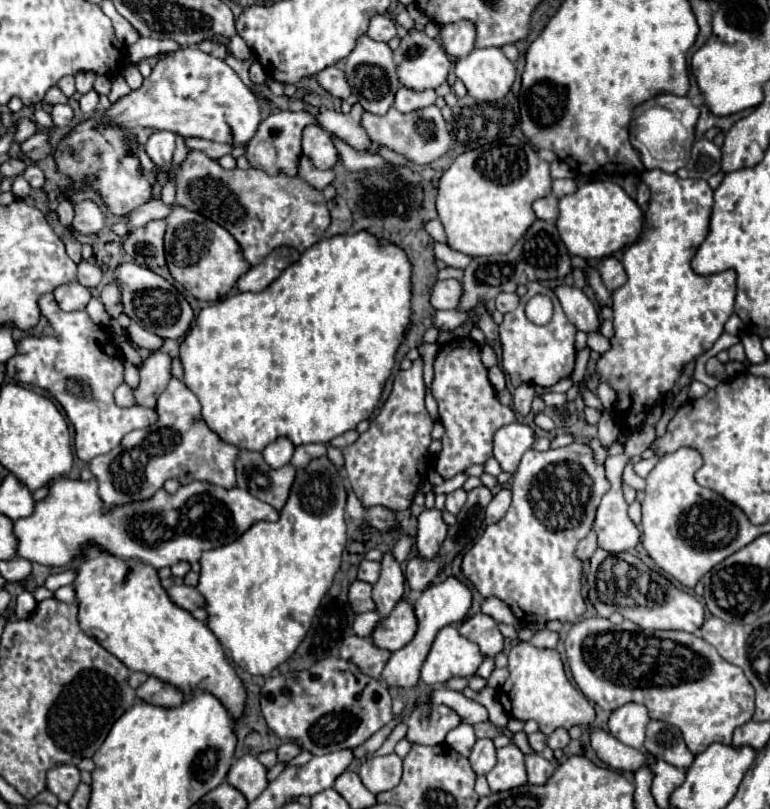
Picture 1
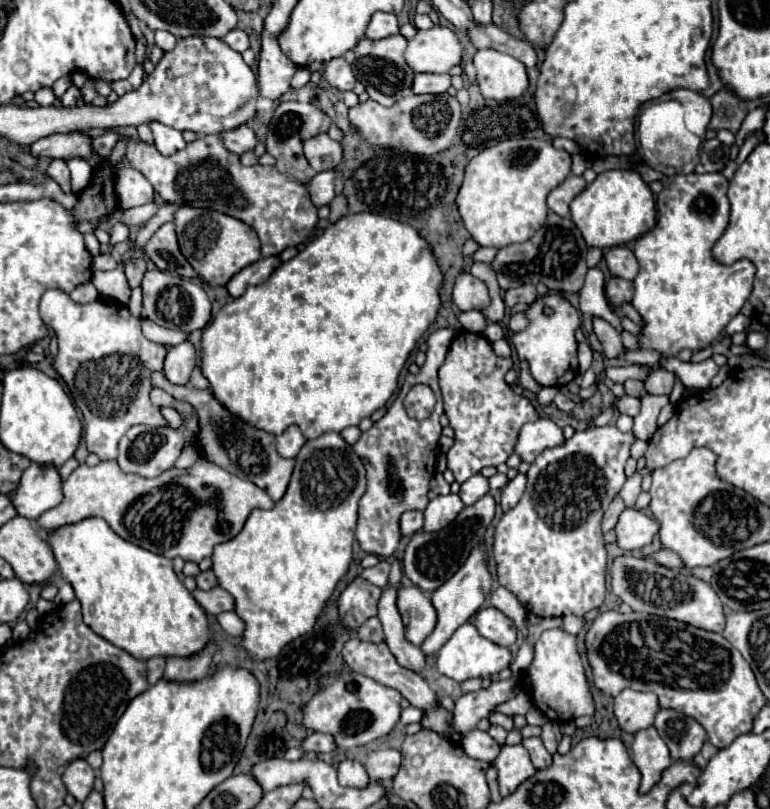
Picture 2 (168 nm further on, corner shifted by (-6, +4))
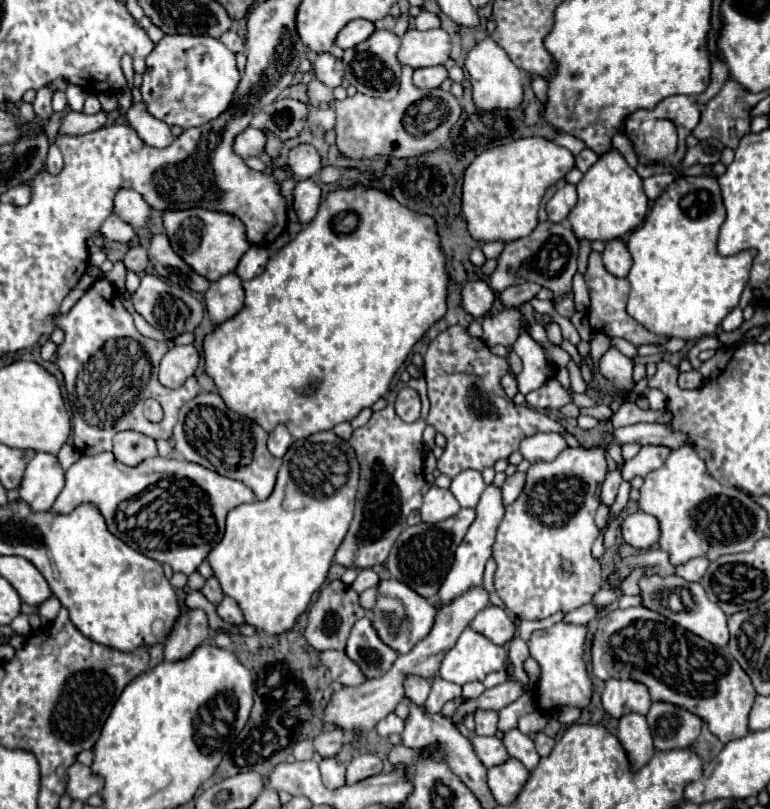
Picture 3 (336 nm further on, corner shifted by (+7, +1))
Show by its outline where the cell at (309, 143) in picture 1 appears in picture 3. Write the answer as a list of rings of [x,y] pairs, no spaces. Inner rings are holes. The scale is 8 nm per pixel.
[[[300,143],[294,149],[290,149],[290,153],[288,153],[288,169],[292,169],[292,173],[296,177],[310,179],[322,169],[320,153],[316,151],[314,145]]]

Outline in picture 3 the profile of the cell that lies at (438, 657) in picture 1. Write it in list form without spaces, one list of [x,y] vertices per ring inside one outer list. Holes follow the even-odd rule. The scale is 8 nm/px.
[[[470,627],[458,637],[456,645],[444,655],[438,677],[464,685],[468,681],[484,681],[488,673],[500,671],[508,659],[508,653],[492,645],[484,635]]]

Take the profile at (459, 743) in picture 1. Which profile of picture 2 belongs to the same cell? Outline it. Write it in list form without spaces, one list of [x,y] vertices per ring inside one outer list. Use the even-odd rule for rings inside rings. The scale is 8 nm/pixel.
[[[473,730],[473,732],[463,734],[461,748],[467,752],[467,756],[483,760],[483,762],[489,762],[489,764],[501,752],[501,744],[493,742],[493,738],[489,738],[489,734],[481,732],[481,730]]]

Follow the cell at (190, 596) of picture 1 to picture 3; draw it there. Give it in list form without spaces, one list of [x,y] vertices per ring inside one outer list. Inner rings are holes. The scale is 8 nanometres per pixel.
[[[222,597],[222,601],[216,605],[216,613],[220,619],[224,619],[226,623],[234,623],[240,625],[244,623],[244,617],[240,613],[240,607],[236,605],[236,601],[232,601],[230,597]]]

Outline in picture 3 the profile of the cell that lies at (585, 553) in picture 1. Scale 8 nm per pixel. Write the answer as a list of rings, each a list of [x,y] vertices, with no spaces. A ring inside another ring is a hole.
[[[620,467],[616,469],[616,471],[612,471],[612,473],[608,473],[608,477],[606,477],[606,481],[604,481],[604,485],[602,485],[602,503],[606,505],[606,507],[610,507],[612,503],[614,503],[614,499],[616,499],[616,493],[618,493],[618,485],[620,485],[620,481],[622,481],[622,475],[620,475]]]

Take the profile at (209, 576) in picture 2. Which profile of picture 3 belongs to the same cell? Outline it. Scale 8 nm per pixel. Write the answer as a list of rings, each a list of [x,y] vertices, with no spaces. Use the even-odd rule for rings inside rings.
[[[214,577],[206,579],[206,583],[204,583],[204,587],[200,589],[200,593],[202,593],[210,603],[214,603],[214,605],[216,605],[216,601],[220,601],[220,597],[224,597],[224,595],[222,595],[222,589],[220,589],[220,585],[218,585],[218,581],[216,581]]]

